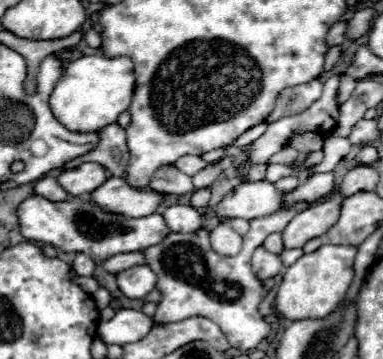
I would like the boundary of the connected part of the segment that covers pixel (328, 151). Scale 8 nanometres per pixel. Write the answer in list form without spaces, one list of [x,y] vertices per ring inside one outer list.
[[[331,134],[331,136],[325,138],[323,148],[325,148],[325,160],[319,166],[313,166],[309,170],[309,176],[319,174],[319,172],[331,172],[337,166],[337,162],[349,154],[351,142],[347,138],[341,138],[341,136]]]

